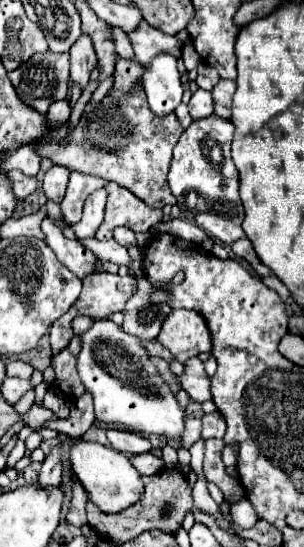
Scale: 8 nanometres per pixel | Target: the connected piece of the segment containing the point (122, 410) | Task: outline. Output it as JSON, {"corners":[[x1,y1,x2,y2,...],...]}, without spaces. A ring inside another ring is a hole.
{"corners":[[95,319,93,327,87,329,85,333,81,333,81,353,77,355,77,371,85,385,85,391,91,393,91,397,93,397,95,419,99,423,119,425,121,429,137,433,141,437,151,437,151,435,155,435,159,439,165,437,165,441,179,439,181,433,185,431,185,411,179,407,179,401,177,401,175,393,171,391,171,387,161,379,155,363,151,363,145,343,139,337,129,335,123,329,119,329,119,325,115,325,113,321],[125,359,129,359,131,367,117,367,117,365,123,365]]}

